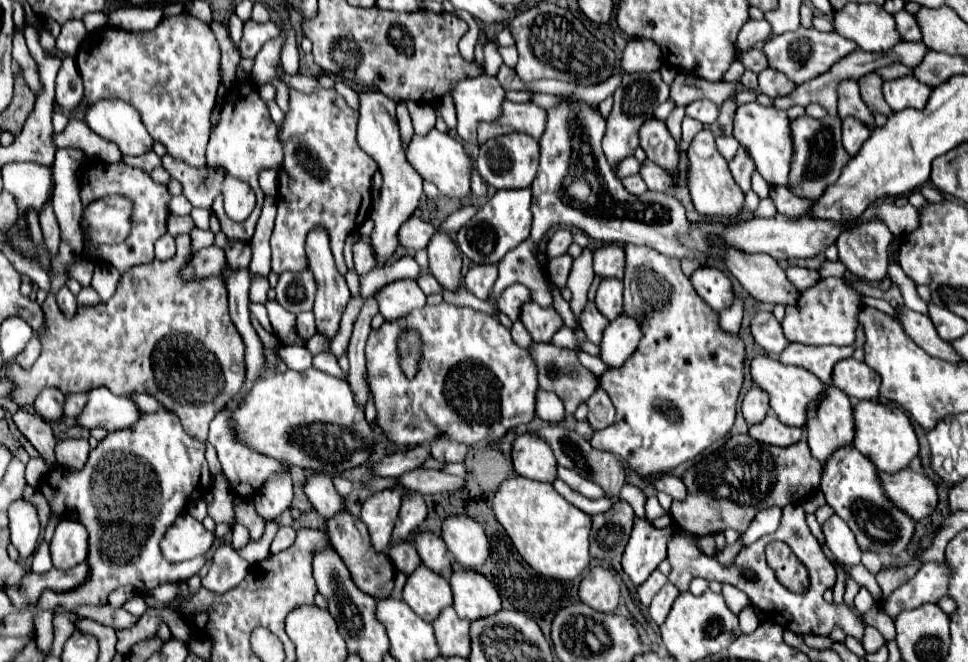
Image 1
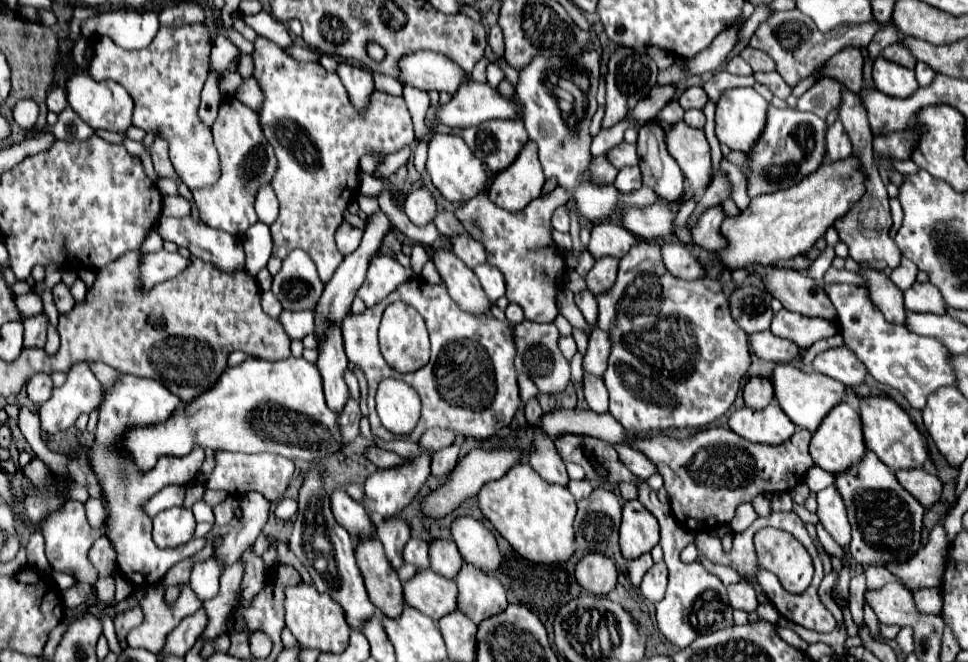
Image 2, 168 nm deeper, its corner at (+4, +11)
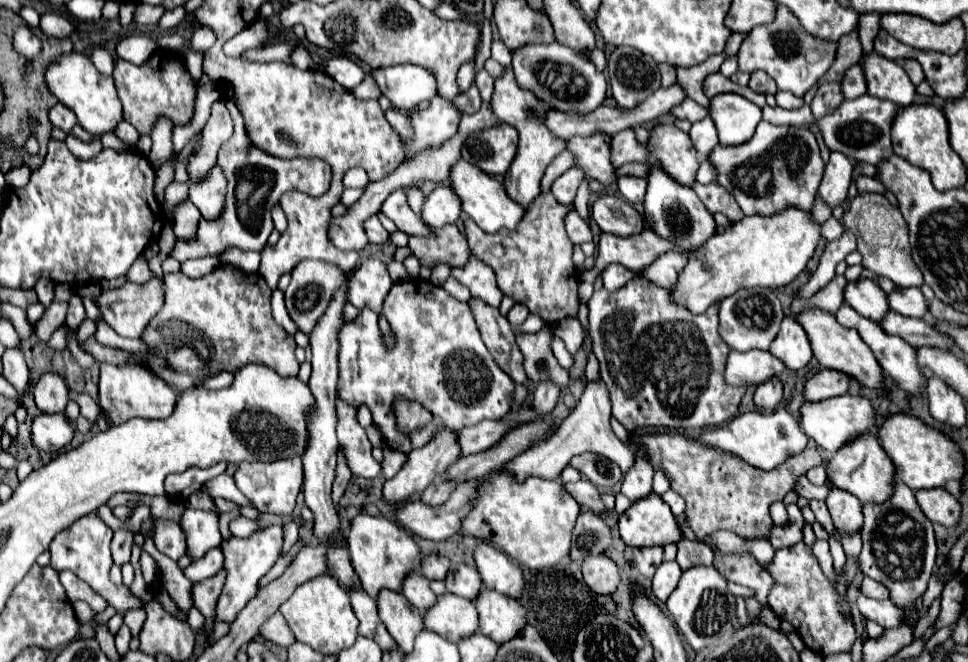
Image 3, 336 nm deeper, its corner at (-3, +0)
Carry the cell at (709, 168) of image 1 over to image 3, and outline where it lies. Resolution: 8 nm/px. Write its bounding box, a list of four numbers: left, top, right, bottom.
[649,124,701,186]

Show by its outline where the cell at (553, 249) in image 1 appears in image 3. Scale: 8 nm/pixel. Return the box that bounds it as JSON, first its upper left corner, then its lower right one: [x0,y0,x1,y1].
[565,210,591,244]

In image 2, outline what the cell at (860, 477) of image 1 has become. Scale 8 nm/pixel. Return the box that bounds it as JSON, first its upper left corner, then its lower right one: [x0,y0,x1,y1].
[836,451,924,567]

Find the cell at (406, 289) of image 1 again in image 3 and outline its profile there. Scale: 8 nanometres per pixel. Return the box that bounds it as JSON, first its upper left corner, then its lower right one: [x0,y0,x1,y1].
[347,260,393,312]

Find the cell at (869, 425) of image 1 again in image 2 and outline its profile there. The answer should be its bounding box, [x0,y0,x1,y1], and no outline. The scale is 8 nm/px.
[860,397,928,469]

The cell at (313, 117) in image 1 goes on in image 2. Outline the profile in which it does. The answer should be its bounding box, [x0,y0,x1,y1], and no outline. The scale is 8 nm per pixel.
[252,39,414,283]

